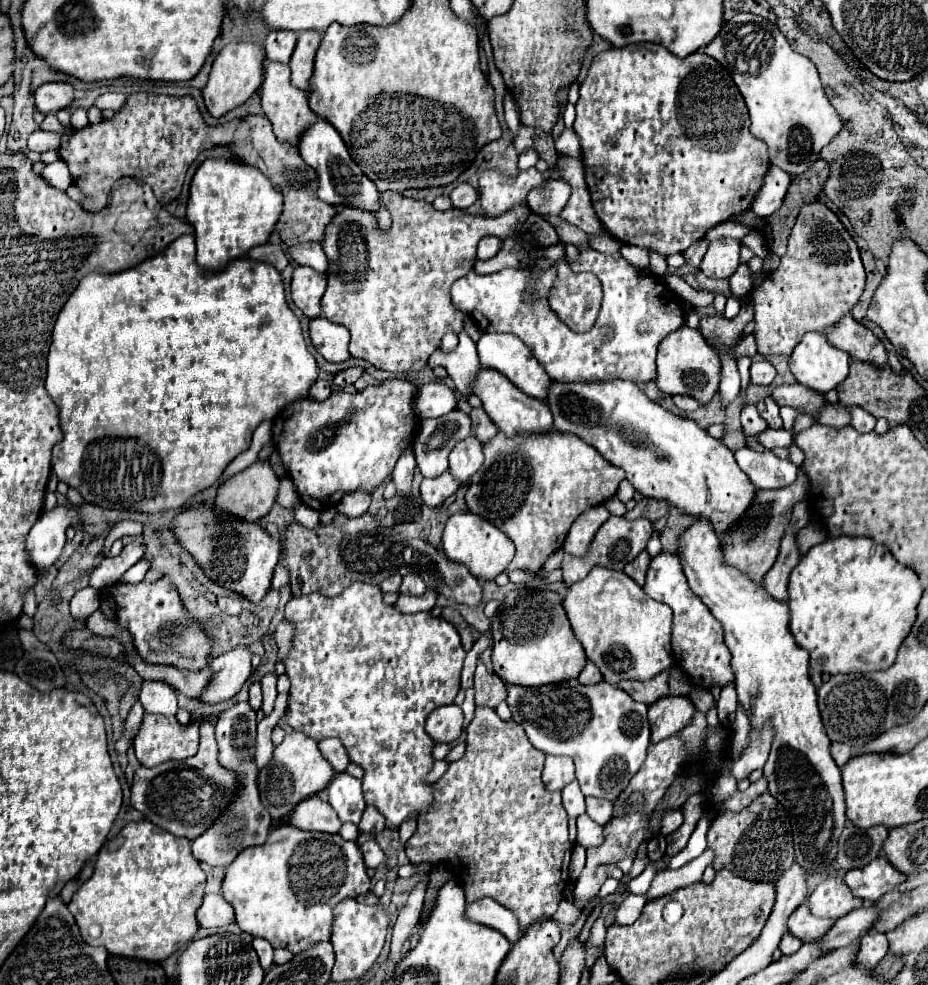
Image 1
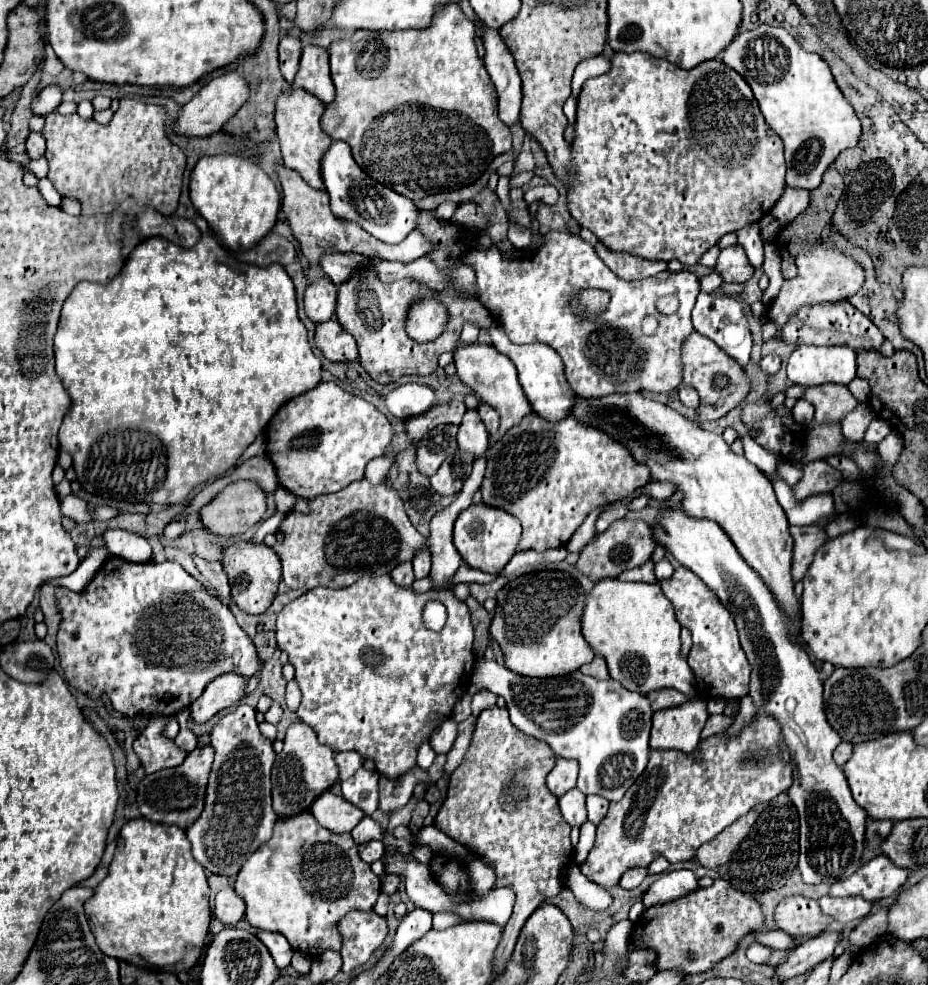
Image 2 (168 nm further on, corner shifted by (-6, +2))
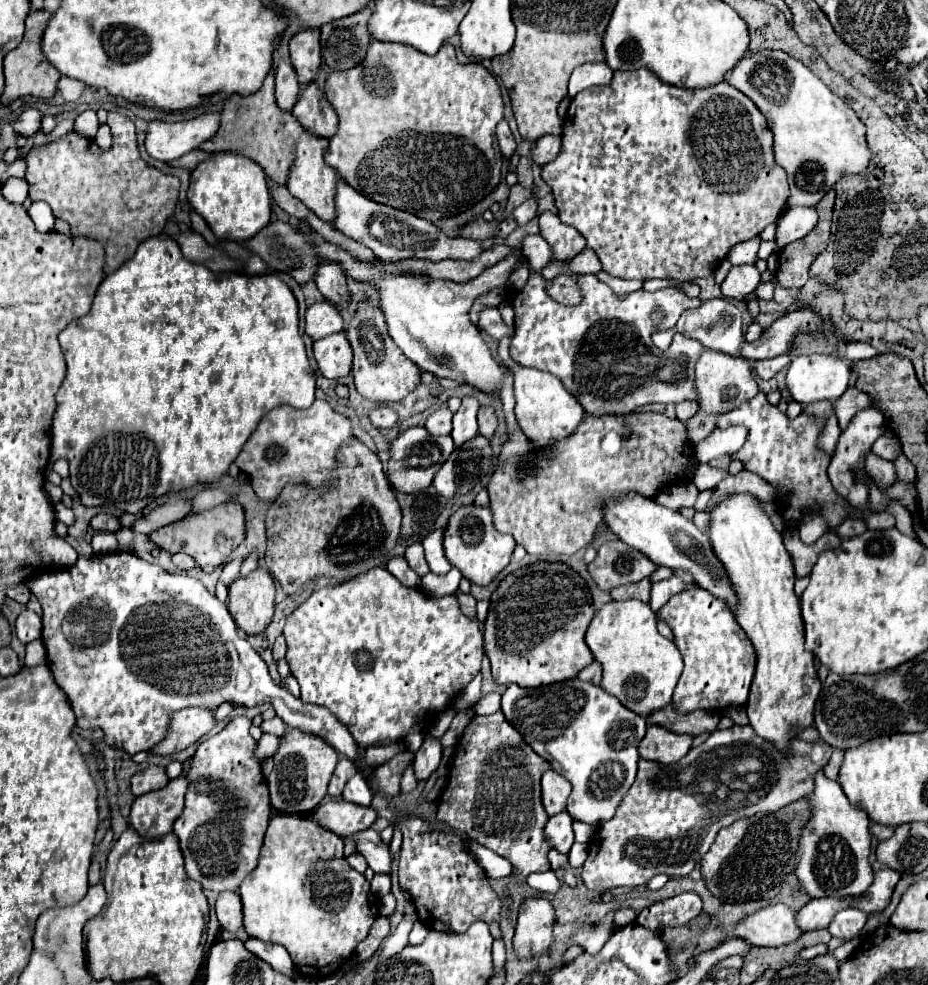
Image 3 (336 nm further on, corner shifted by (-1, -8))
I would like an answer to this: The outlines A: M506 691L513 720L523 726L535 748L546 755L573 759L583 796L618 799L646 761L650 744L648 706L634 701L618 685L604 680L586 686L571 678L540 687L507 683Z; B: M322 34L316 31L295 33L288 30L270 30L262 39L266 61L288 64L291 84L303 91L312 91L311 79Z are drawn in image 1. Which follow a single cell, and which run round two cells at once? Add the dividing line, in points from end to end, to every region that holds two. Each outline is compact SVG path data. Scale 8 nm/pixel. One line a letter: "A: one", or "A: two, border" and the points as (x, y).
A: one
B: two, border (298, 33), (294, 48), (288, 63)

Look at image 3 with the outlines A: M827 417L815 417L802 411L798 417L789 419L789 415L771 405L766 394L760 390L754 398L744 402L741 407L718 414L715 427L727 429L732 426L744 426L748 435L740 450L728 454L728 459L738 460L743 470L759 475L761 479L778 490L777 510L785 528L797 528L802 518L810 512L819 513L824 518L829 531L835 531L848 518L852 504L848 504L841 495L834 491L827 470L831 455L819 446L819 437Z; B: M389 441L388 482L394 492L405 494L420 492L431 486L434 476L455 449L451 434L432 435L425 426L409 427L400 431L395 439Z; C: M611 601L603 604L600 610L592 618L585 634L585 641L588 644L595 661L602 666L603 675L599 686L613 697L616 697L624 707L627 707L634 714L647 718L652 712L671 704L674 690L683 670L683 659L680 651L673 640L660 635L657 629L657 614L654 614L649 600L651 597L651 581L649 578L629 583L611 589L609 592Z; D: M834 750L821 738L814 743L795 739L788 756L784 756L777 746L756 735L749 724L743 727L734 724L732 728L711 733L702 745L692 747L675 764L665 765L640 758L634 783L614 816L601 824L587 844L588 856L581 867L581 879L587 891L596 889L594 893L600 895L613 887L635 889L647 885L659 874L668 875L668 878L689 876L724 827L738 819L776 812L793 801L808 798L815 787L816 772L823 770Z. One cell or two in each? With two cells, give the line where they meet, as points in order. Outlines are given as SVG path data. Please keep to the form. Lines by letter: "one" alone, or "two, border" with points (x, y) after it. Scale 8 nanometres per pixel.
A: one
B: one
C: two, border (611, 600), (635, 598), (648, 604)
D: one

